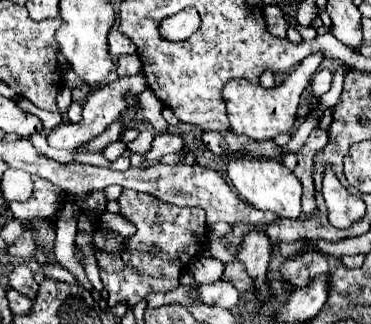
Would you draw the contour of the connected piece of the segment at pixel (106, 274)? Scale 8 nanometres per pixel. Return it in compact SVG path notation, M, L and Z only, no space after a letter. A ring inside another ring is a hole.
M124 190L120 196L122 216L132 220L138 232L128 238L128 250L112 256L98 250L96 258L100 264L100 278L104 290L110 296L110 308L126 302L130 308L144 300L150 292L172 292L180 286L182 268L190 264L194 254L202 246L202 236L206 236L204 212L198 208L178 208L166 202L158 202L150 194Z

